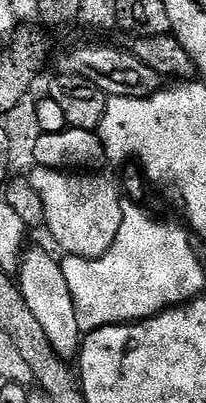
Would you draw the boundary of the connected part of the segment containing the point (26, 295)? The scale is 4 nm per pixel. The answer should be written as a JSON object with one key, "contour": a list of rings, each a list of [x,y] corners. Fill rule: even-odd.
{"contour":[[[44,249],[23,250],[18,261],[20,267],[20,281],[18,290],[20,299],[28,314],[32,317],[35,328],[44,332],[46,340],[52,344],[51,352],[63,359],[75,358],[78,353],[82,331],[76,322],[76,313],[73,311],[71,297],[65,286],[65,279],[61,275],[60,264],[57,258],[52,258]]]}

